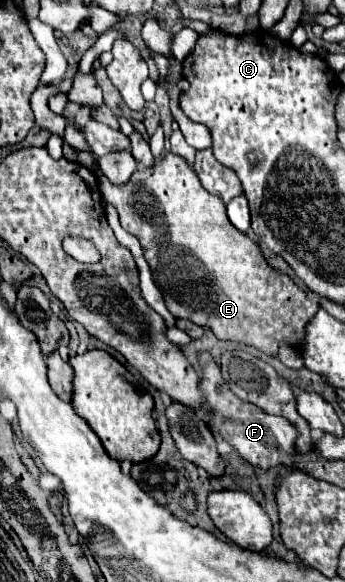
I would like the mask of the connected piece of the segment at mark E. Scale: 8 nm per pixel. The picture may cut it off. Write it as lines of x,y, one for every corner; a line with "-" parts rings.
169,152
159,164
147,170
137,170
123,186
99,180
99,190
103,198
117,208
121,226
141,242
143,256
175,318
187,318
193,324
213,330
219,340
249,344
267,356
277,356
281,344
289,344
301,352
305,344
305,326
319,310
319,304
313,302
285,272
269,266
259,244
241,230
235,230
225,214
223,200
201,186
197,174
183,158

